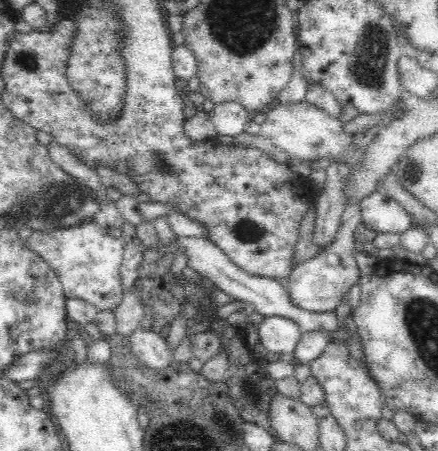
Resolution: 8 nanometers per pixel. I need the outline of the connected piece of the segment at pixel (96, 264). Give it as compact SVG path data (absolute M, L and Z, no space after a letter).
M91 218L53 231L34 231L29 239L24 240L24 244L25 248L43 258L57 274L66 298L77 298L93 304L99 312L115 312L125 292L121 281L125 240L112 236L110 231L107 231L109 227L108 224L101 226Z

